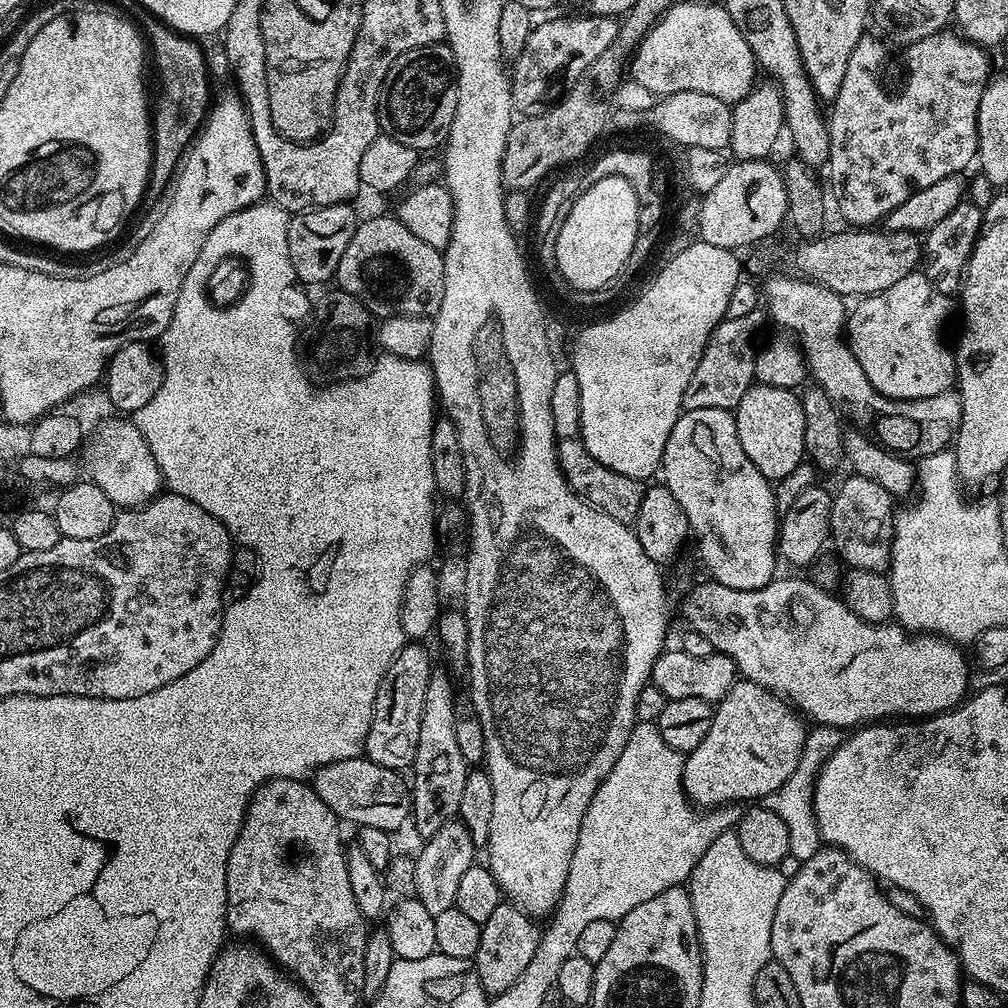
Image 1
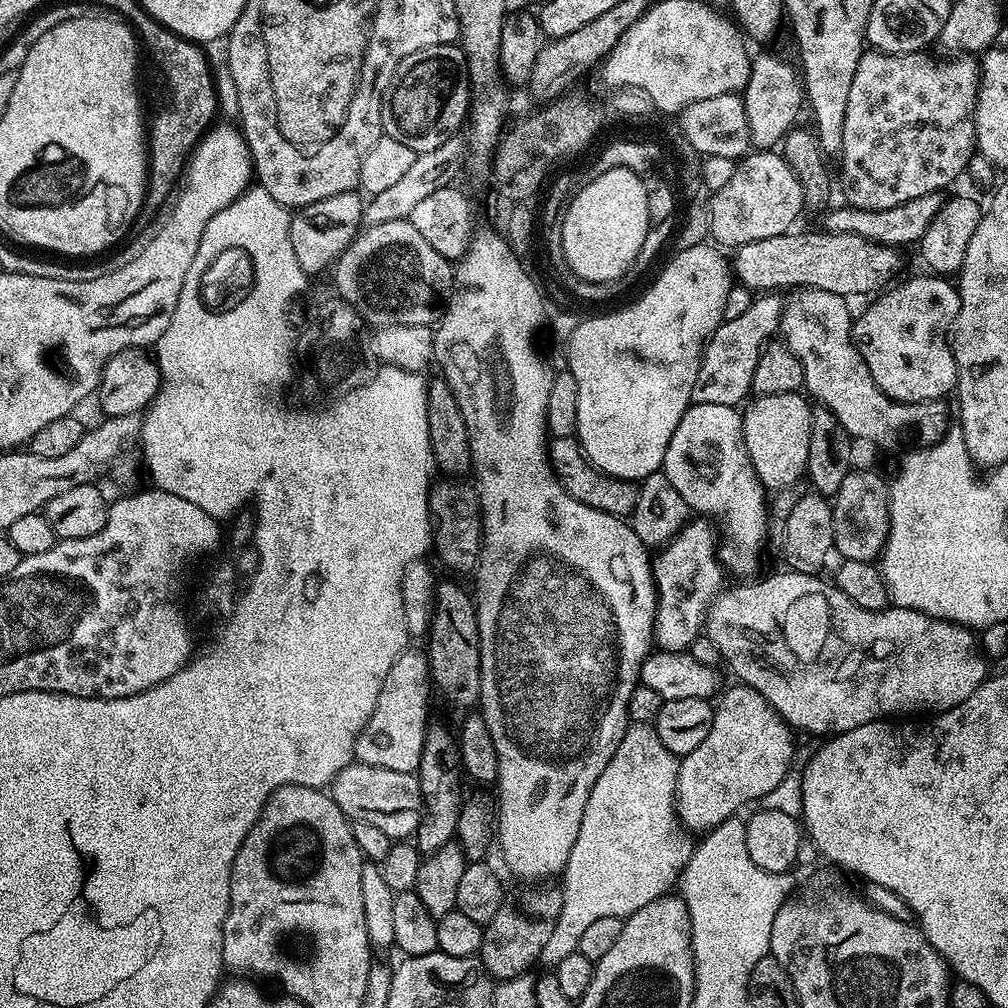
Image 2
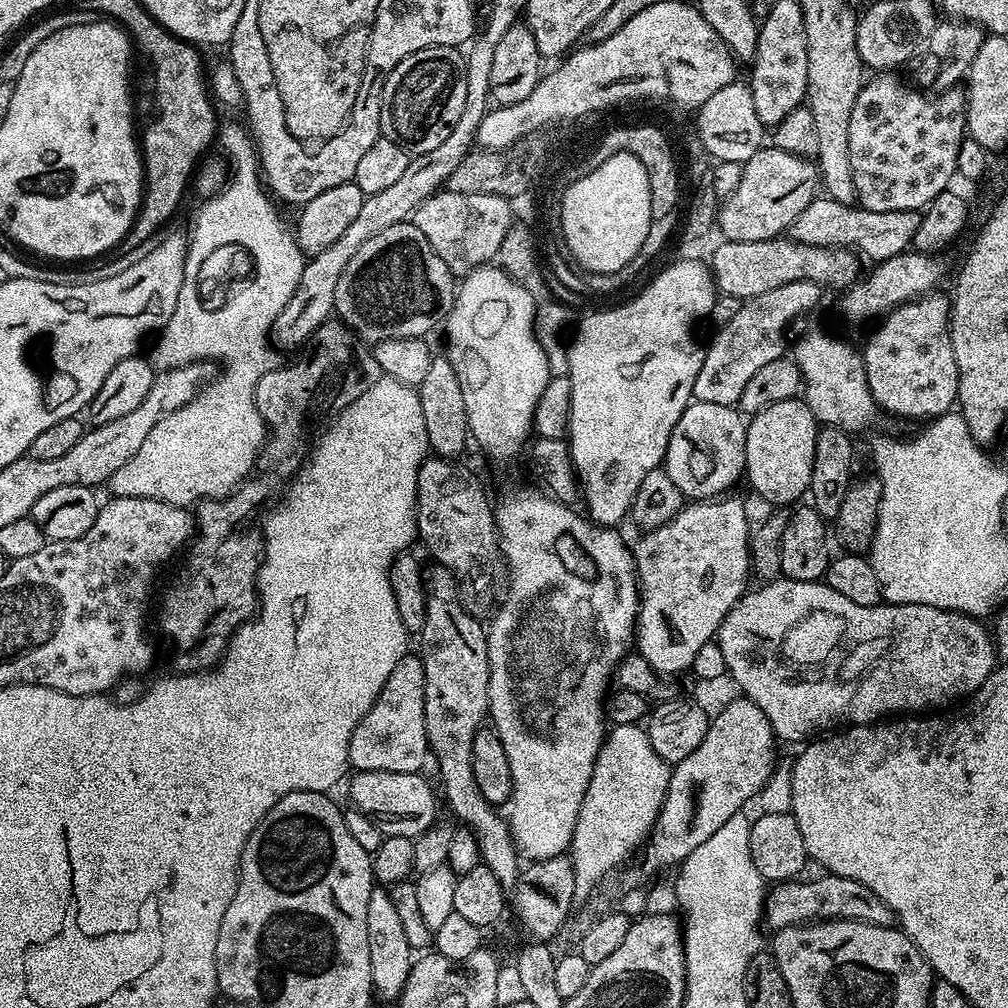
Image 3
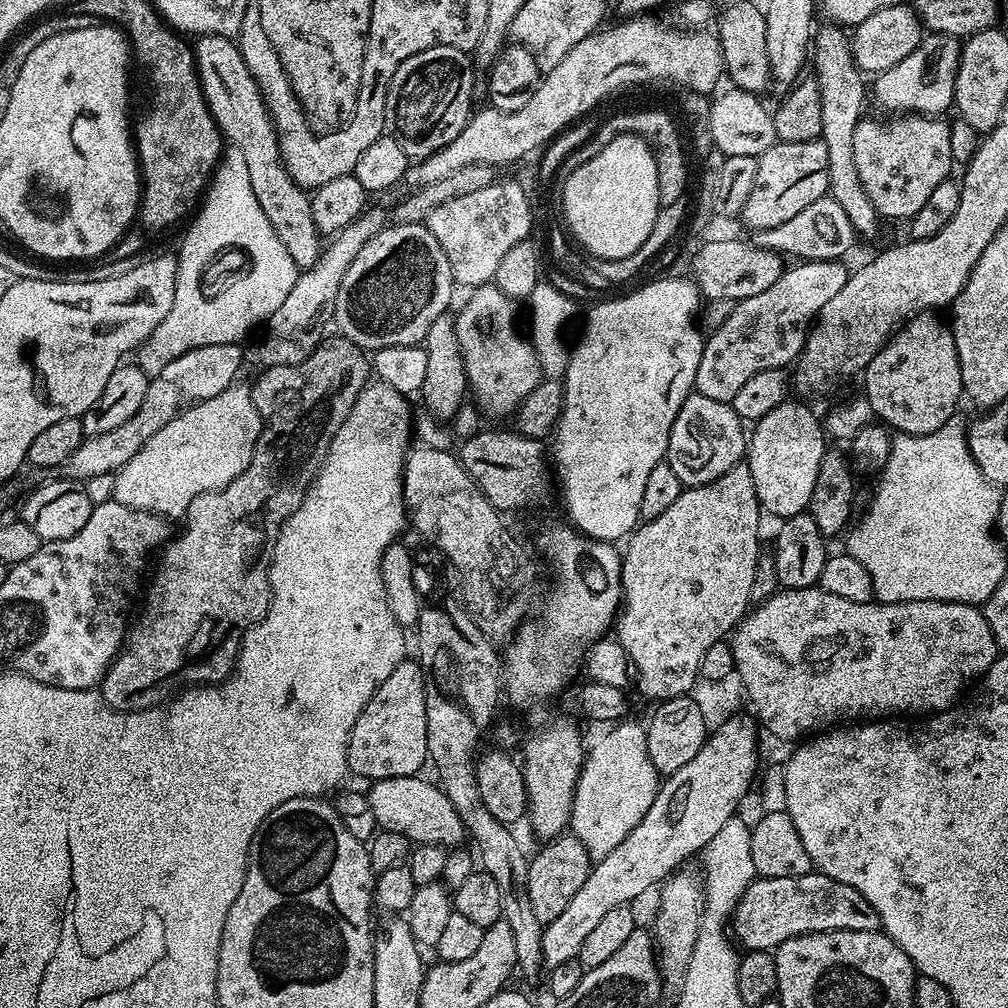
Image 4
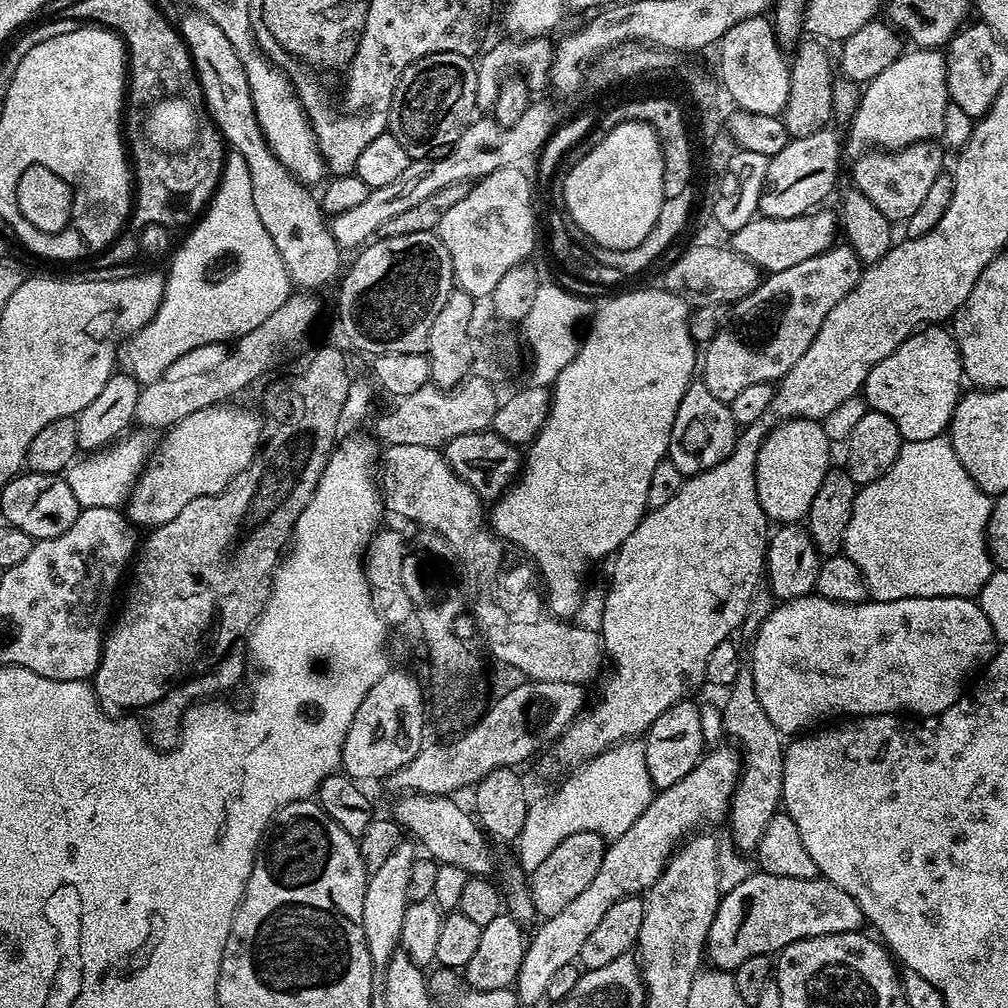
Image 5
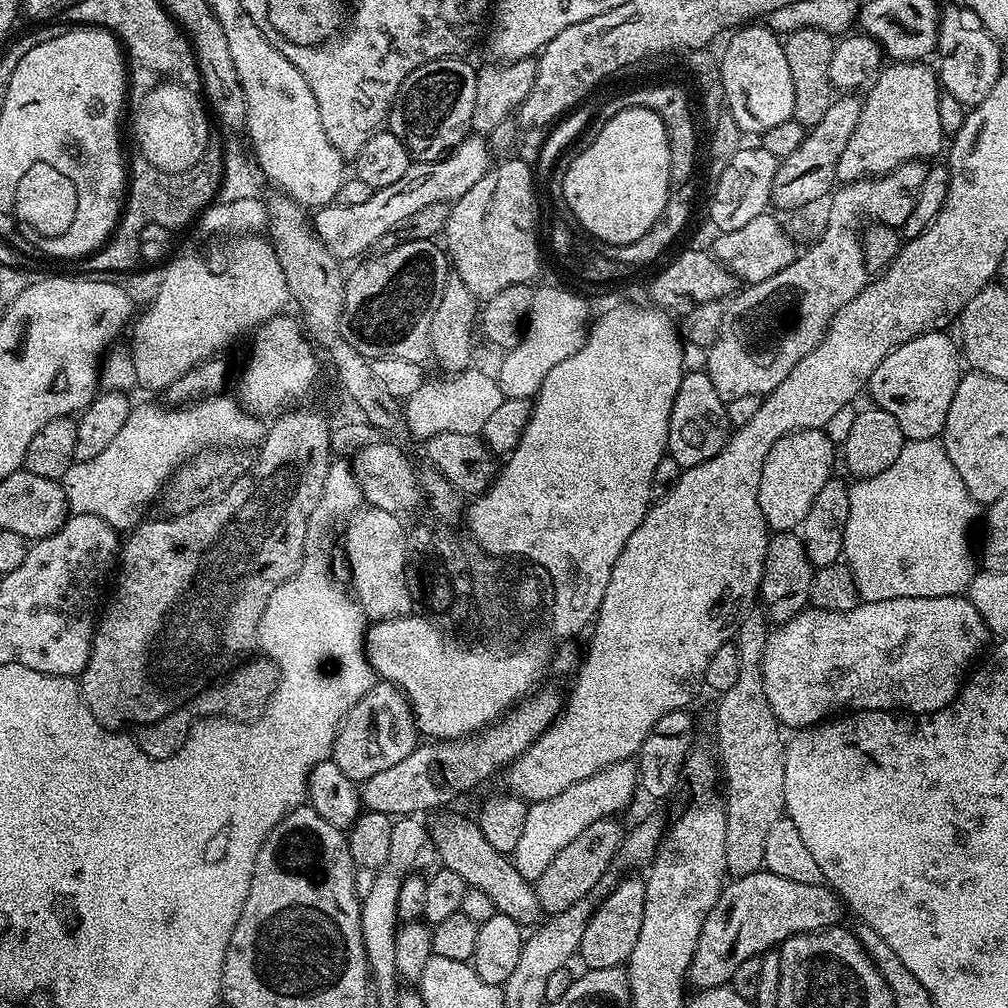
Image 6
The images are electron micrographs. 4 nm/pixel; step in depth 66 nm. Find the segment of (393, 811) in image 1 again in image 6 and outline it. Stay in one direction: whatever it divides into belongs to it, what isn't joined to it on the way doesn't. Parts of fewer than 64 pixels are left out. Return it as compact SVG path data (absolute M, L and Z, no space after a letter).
M447 812L440 814L445 816L437 815L436 825L432 824L430 828L430 840L432 844L436 843L436 852L441 860L439 863L458 874L467 887L486 894L493 902L496 912L514 918L518 925L535 925L541 919L542 909L533 881L522 878L515 863L505 853L494 850L490 842L486 842L486 834L482 834L475 819L467 820L464 816L455 816L454 813Z

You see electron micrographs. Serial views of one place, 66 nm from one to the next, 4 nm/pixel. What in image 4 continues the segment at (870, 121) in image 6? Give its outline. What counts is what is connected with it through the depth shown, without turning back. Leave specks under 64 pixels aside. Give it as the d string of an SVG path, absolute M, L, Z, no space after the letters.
M928 34L921 39L917 46L898 66L890 66L890 70L879 73L875 77L876 85L871 85L870 96L876 99L876 104L880 108L885 108L888 114L919 114L921 116L931 116L933 118L944 114L947 108L953 107L956 95L954 86L956 85L956 75L960 65L961 41L955 36L942 36L939 34Z

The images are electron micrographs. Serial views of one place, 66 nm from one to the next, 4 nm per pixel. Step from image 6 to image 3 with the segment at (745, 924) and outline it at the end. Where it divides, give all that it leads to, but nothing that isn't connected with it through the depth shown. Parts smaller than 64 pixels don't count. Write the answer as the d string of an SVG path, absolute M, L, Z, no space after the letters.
M820 874L817 880L785 880L777 883L776 888L764 898L763 923L772 930L789 928L795 924L811 924L822 920L857 920L874 926L897 927L895 914L870 890L870 886L862 886L862 882L854 882L854 878L842 878L831 874Z

